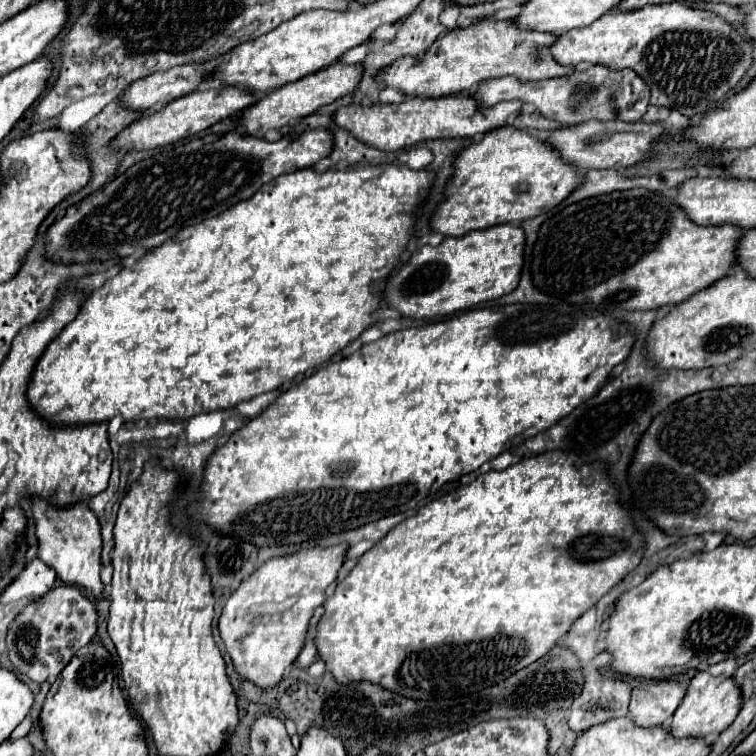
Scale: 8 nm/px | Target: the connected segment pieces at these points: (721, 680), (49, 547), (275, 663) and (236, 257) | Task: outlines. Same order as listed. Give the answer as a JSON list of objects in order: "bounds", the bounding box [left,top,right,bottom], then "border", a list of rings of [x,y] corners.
[{"bounds":[670,671,742,739],"border":[[[698,671],[694,675],[694,679],[688,685],[688,691],[682,699],[682,703],[678,705],[674,717],[672,717],[672,725],[670,725],[670,735],[676,739],[684,739],[684,737],[698,737],[704,739],[708,735],[718,735],[724,729],[730,727],[730,723],[734,721],[734,717],[738,715],[742,705],[740,699],[740,689],[736,687],[732,677],[714,677],[708,671]]]},{"bounds":[30,499,104,601],"border":[[[32,499],[30,509],[34,517],[34,529],[36,529],[34,533],[38,537],[38,547],[40,547],[38,557],[56,571],[58,579],[64,585],[82,587],[86,589],[86,593],[92,593],[96,601],[100,601],[104,593],[104,583],[100,579],[102,535],[100,535],[100,523],[94,511],[90,511],[86,503],[58,509],[48,501],[40,501],[40,499]]]},{"bounds":[218,545,348,689],"border":[[[348,545],[328,549],[308,547],[286,557],[270,559],[232,593],[222,609],[218,631],[242,679],[264,689],[276,685],[286,675],[304,645],[314,609],[324,603],[326,587],[336,581],[346,549]]]},{"bounds":[26,165,432,427],"border":[[[366,165],[356,169],[328,169],[324,173],[316,173],[312,169],[300,169],[298,173],[288,173],[276,177],[274,181],[262,185],[250,199],[232,205],[216,217],[210,217],[198,225],[190,225],[182,229],[174,239],[164,245],[148,251],[142,259],[134,263],[134,267],[122,269],[118,275],[108,279],[100,289],[94,289],[86,295],[80,305],[80,311],[74,321],[70,321],[54,341],[48,343],[46,351],[38,359],[30,385],[26,391],[30,407],[52,427],[78,427],[92,423],[106,423],[112,417],[122,417],[124,423],[132,423],[136,419],[178,419],[186,421],[200,413],[222,411],[238,405],[240,401],[248,401],[256,395],[268,393],[280,387],[284,381],[292,379],[298,373],[304,373],[318,363],[328,361],[336,351],[344,349],[352,339],[356,339],[368,325],[372,325],[370,313],[380,307],[380,291],[374,293],[370,283],[378,279],[386,279],[390,269],[398,265],[400,253],[406,249],[412,239],[414,211],[420,205],[418,191],[432,185],[432,175],[428,171],[412,171],[406,165]]]}]

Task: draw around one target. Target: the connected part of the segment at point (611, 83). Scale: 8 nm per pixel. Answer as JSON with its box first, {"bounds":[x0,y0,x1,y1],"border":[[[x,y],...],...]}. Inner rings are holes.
{"bounds":[470,65,650,125],"border":[[[590,65],[590,69],[576,69],[570,75],[520,83],[516,77],[500,77],[494,81],[482,81],[478,89],[470,95],[480,107],[492,107],[500,101],[518,99],[524,105],[534,107],[534,111],[546,119],[554,119],[562,125],[580,125],[590,119],[596,121],[640,121],[650,103],[650,87],[632,69],[610,69],[606,65]]]}

